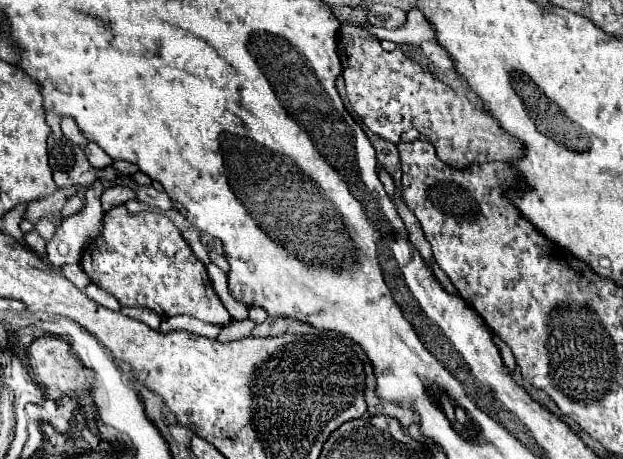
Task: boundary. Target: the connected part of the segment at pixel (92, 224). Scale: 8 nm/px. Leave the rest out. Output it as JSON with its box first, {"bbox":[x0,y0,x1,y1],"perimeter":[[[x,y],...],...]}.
{"bbox":[46,181,104,267],"perimeter":[[[96,181],[84,195],[84,207],[80,213],[66,217],[46,245],[48,263],[54,267],[62,267],[66,263],[78,263],[84,247],[100,233],[104,211],[100,207],[100,195],[104,187]]]}

